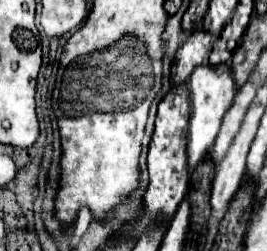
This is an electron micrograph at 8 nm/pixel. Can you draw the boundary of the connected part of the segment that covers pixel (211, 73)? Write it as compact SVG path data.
M200 66L194 70L194 74L188 80L188 90L190 90L190 116L188 116L188 170L194 172L198 164L202 164L204 156L208 150L214 146L214 140L220 132L222 120L226 112L230 110L230 104L236 96L236 86L234 78L230 72L230 66Z

